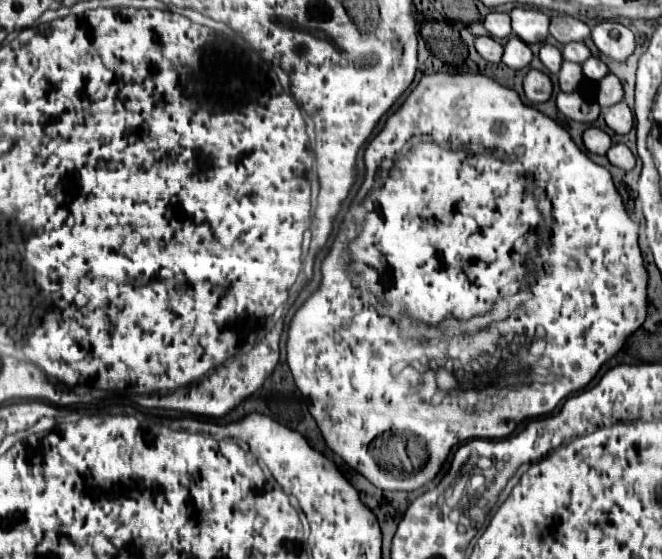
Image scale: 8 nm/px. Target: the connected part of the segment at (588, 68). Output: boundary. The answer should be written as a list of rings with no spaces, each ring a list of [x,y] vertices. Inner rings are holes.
[[[589,57],[581,67],[583,67],[583,75],[587,79],[593,79],[593,81],[599,81],[603,75],[609,73],[607,65],[603,61],[599,61],[597,57]]]

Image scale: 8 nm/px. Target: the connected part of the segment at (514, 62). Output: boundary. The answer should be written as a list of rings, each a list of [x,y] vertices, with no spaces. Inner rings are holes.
[[[511,35],[505,43],[505,53],[503,53],[503,63],[511,69],[525,69],[531,63],[531,49],[527,47],[527,43],[523,43],[519,37]]]

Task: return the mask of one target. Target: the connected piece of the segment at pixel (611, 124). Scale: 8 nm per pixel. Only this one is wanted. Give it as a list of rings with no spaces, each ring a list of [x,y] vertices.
[[[619,101],[619,103],[613,105],[613,107],[607,107],[607,109],[603,111],[603,117],[605,117],[607,127],[613,129],[613,131],[619,133],[619,135],[629,133],[631,127],[633,127],[633,113],[631,113],[631,109],[627,107],[625,101]]]

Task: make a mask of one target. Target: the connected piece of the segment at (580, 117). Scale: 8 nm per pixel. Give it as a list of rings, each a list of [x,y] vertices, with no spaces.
[[[573,91],[573,93],[559,93],[557,95],[557,109],[573,119],[573,121],[581,121],[581,123],[593,123],[599,117],[599,105],[597,103],[585,103],[583,97]]]

